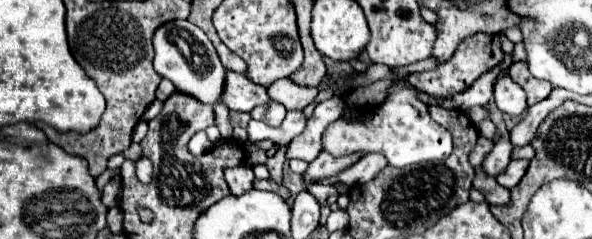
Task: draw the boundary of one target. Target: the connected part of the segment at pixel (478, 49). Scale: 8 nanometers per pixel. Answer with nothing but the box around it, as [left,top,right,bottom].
[406,32,502,98]

